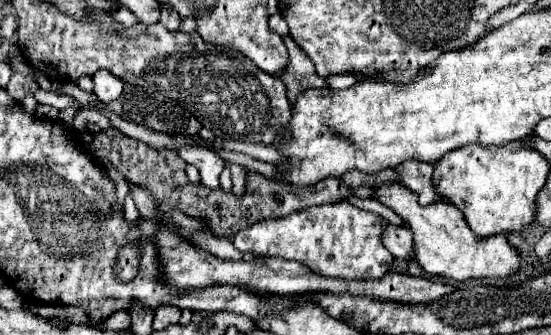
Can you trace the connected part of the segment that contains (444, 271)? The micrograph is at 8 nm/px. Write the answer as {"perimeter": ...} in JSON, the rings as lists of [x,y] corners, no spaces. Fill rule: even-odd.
{"perimeter":[[[402,184],[376,188],[376,200],[392,208],[414,232],[416,260],[432,276],[446,276],[458,282],[470,278],[508,278],[520,268],[520,254],[516,248],[508,246],[504,234],[478,238],[466,224],[464,214],[450,202],[438,200],[434,204],[420,206],[416,194]]]}

